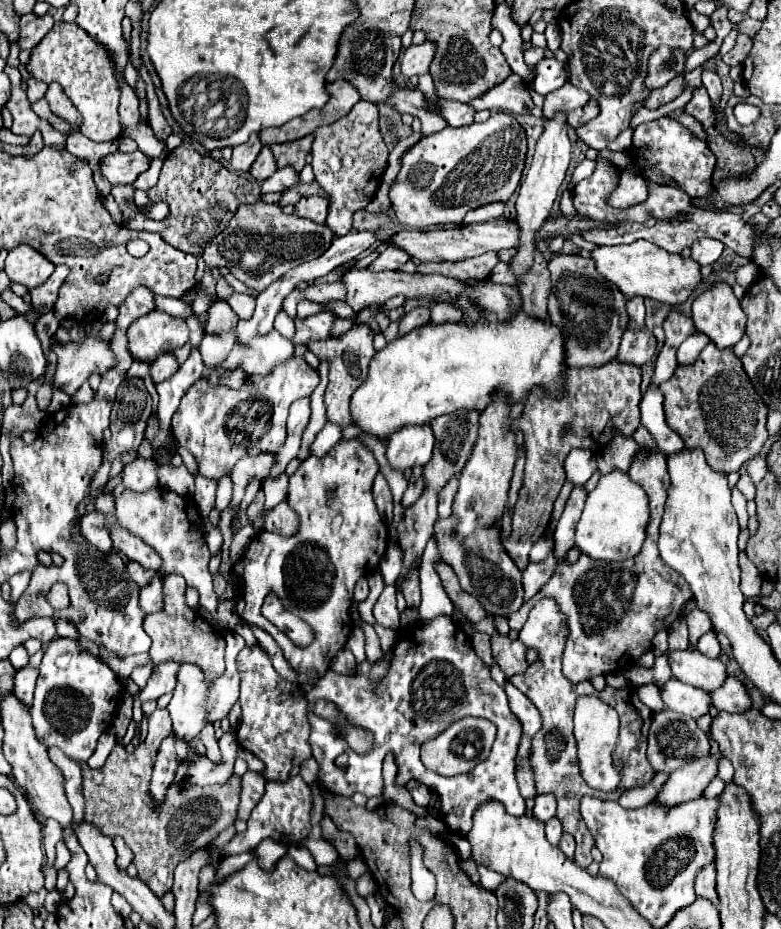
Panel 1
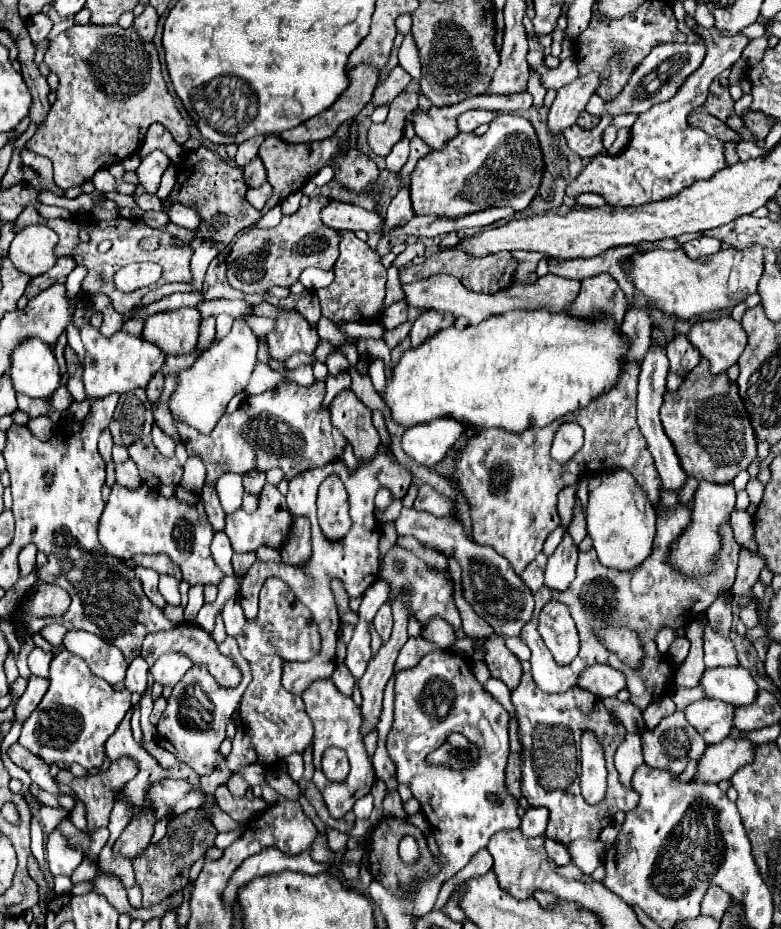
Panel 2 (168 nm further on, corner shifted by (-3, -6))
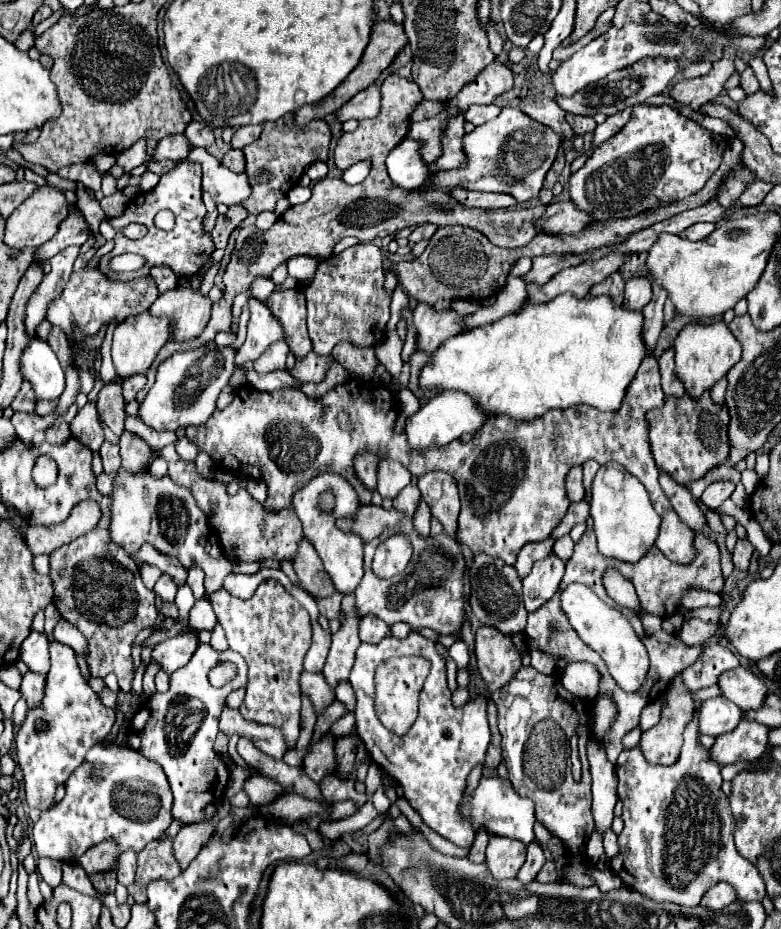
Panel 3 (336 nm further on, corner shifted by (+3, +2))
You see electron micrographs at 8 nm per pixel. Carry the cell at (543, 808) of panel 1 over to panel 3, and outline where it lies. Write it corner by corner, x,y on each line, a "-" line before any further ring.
482,776
472,794
464,792
464,796
460,800
460,810
458,812
460,812
460,816
464,820
470,822
474,832
478,832
480,828
486,828
486,832
492,834
492,836
516,838
516,840
520,840
524,844
530,844
534,840
532,826
536,822
536,816
534,816
532,800
520,796
510,786
510,780
502,780
500,776
494,776
494,778
484,778

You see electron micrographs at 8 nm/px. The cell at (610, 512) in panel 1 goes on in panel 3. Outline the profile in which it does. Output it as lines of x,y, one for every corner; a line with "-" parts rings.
606,464
598,470
592,484
592,508
594,532
598,536
598,550
608,558
622,562
638,562
648,548
654,546
662,518
656,514
648,500
648,492
640,480
628,476
618,464

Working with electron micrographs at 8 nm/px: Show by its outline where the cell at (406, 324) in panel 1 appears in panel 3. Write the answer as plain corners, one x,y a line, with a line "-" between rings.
428,304
414,308
414,324
418,328
418,348
424,352
436,352
450,336
464,332
464,316
454,310
434,312

